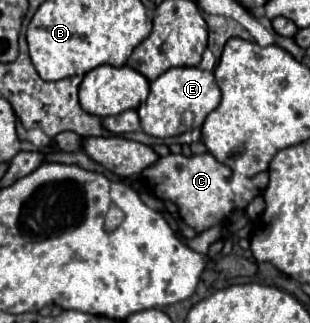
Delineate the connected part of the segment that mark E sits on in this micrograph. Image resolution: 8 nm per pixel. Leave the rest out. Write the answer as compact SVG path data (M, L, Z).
M174 67L162 73L156 81L150 83L150 95L146 103L138 109L140 123L144 133L154 137L172 137L180 133L182 127L182 115L190 111L194 115L192 127L200 127L210 111L218 107L222 99L220 87L216 85L214 73L204 71L200 67Z

